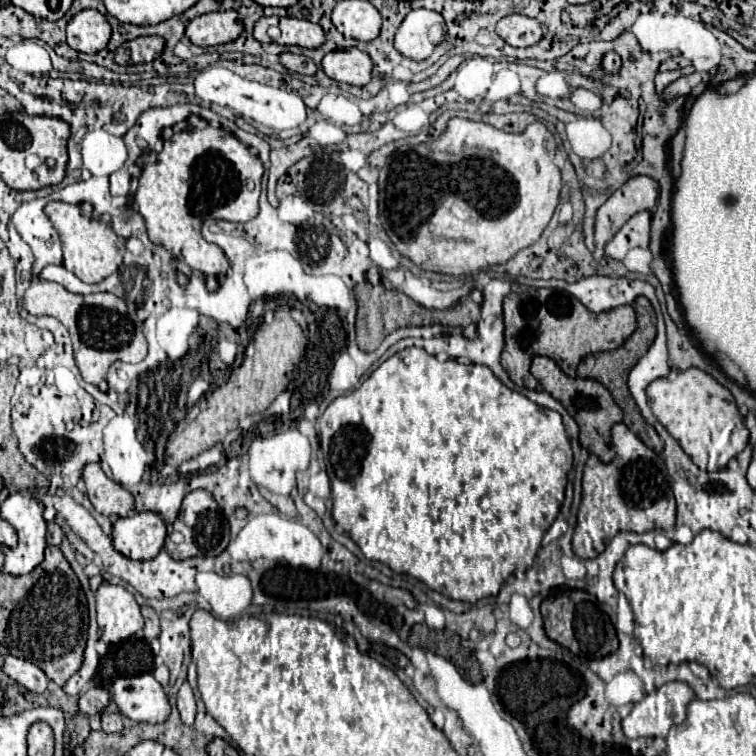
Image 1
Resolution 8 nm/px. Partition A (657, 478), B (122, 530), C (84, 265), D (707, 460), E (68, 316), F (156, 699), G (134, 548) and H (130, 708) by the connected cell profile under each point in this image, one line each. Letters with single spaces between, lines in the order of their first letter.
A
B G
C
D
E
F H

